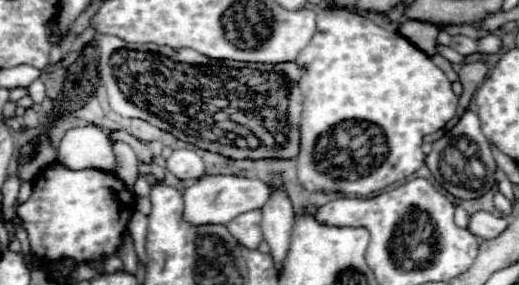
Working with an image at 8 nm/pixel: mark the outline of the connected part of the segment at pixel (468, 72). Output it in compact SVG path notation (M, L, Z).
M466 63L462 65L458 79L464 87L464 93L460 95L460 105L458 105L458 115L464 111L464 107L468 107L474 91L478 89L478 85L484 81L486 77L486 65L484 63Z

